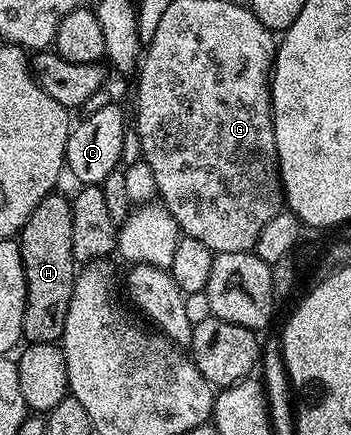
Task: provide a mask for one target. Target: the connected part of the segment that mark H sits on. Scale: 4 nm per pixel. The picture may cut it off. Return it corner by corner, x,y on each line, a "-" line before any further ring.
49,194
39,200
18,233
22,266
26,274
26,306
22,314
23,339
28,344
55,344
63,337
66,310
76,281
78,265
72,256
72,201

